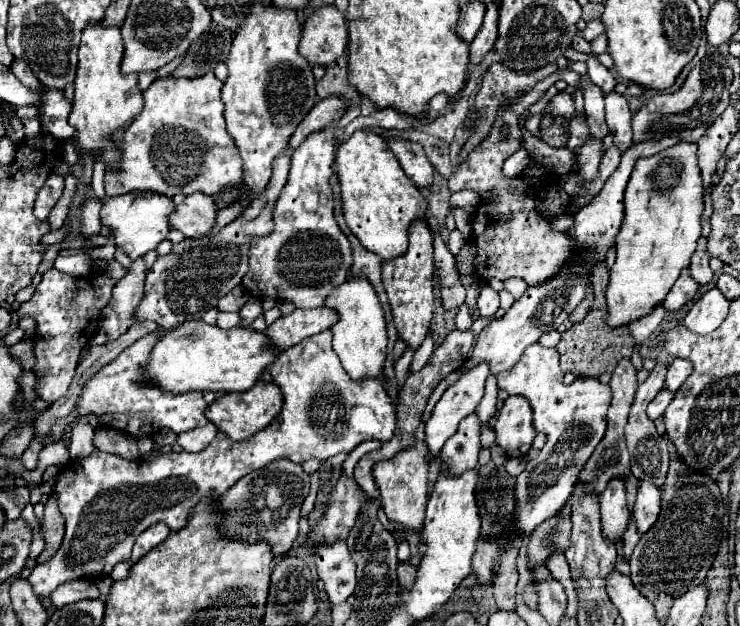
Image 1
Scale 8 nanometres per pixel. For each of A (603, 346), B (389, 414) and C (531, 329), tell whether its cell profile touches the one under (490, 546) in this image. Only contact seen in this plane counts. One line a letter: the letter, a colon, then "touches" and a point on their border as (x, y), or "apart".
A: touches (559, 360)
B: apart
C: touches (519, 359)

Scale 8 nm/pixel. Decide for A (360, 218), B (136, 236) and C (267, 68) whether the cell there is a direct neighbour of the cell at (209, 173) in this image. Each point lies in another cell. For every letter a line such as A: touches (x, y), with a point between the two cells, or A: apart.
A: apart
B: touches (131, 191)
C: touches (231, 135)

